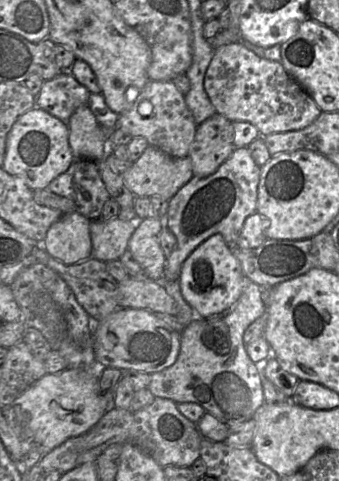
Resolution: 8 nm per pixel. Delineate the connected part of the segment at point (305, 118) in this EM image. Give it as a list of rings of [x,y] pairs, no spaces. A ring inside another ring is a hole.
[[[229,43],[214,49],[204,76],[204,89],[217,114],[231,123],[251,123],[258,129],[259,137],[303,129],[322,112],[281,62],[261,58],[241,43]]]

